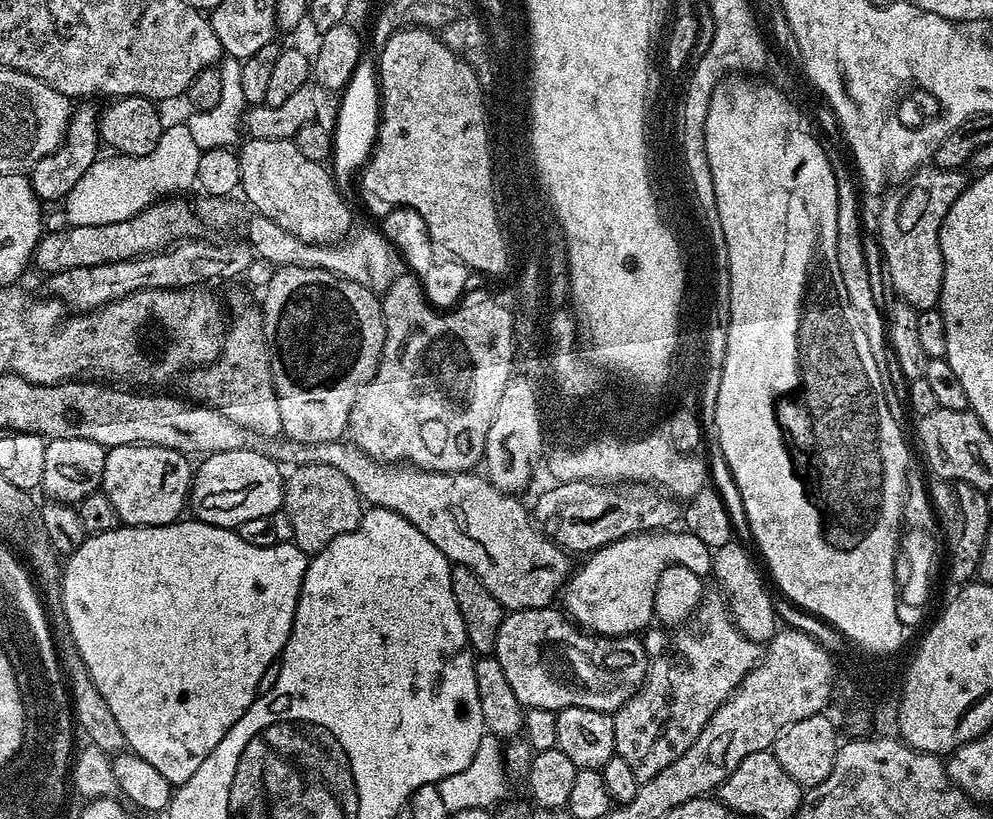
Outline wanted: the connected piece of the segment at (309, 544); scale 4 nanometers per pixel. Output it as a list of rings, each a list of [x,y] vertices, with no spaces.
[[[301,464],[287,473],[283,510],[294,524],[293,541],[304,553],[315,554],[330,546],[334,538],[353,532],[360,525],[362,501],[342,470],[321,464]]]

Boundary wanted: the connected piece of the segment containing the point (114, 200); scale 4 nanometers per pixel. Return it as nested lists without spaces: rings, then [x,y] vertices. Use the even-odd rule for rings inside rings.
[[[178,122],[173,128],[165,127],[160,133],[154,150],[145,156],[113,155],[113,160],[98,158],[86,174],[74,182],[74,190],[64,197],[62,207],[68,215],[69,225],[106,226],[110,222],[126,222],[141,208],[157,203],[159,198],[171,194],[180,194],[196,184],[198,158],[201,150],[193,141],[193,136],[184,122]]]

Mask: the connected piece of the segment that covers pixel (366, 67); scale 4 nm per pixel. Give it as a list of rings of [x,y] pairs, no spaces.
[[[368,54],[363,55],[358,66],[355,67],[354,74],[350,82],[342,90],[340,106],[336,124],[333,127],[333,147],[330,157],[332,165],[333,179],[341,193],[347,191],[352,186],[352,178],[366,164],[371,157],[375,147],[376,135],[379,132],[380,122],[380,90],[378,77],[378,64]]]

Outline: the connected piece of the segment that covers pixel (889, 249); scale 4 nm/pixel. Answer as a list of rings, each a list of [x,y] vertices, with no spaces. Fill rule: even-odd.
[[[925,166],[912,173],[904,193],[889,191],[883,197],[880,248],[884,251],[888,280],[897,292],[896,296],[911,308],[935,309],[940,303],[944,277],[944,262],[940,259],[940,230],[950,206],[954,206],[965,190],[964,174],[960,170]]]

